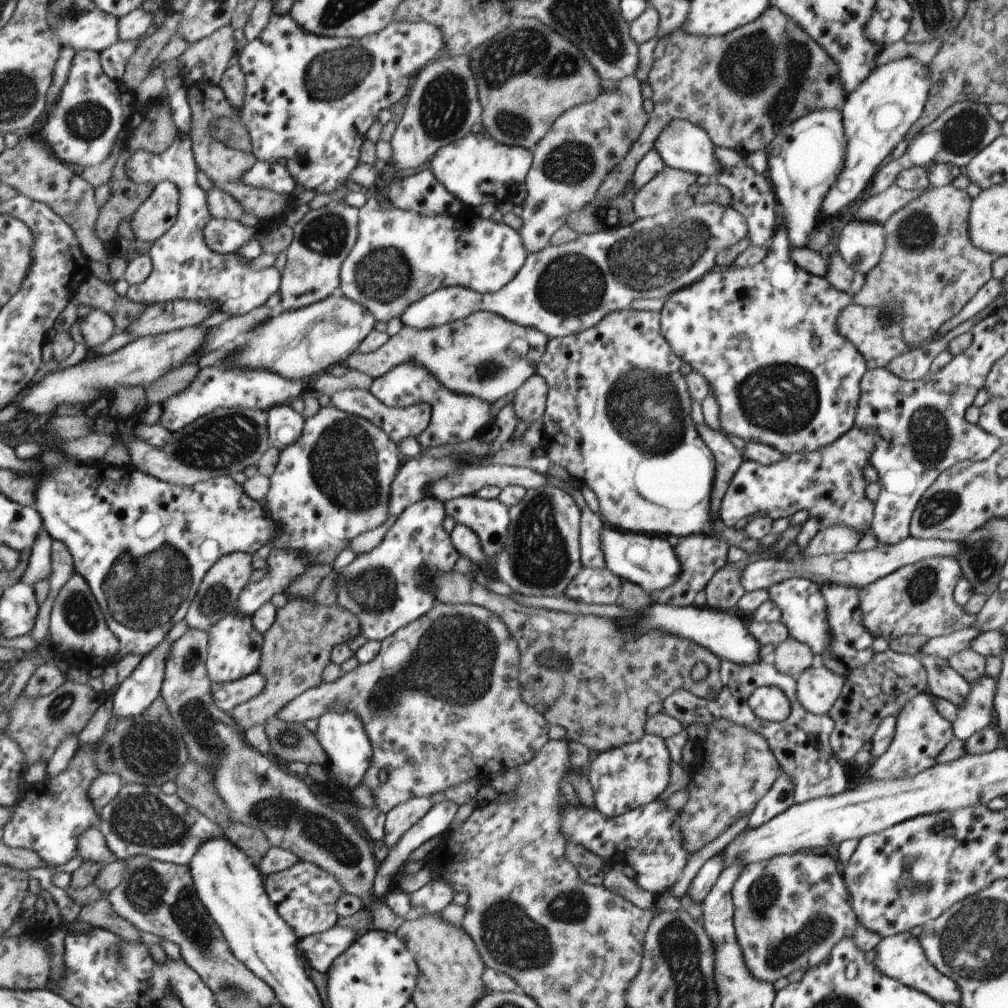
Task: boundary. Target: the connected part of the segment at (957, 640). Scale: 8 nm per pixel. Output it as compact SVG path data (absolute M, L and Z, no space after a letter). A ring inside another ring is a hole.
M972 625L958 632L952 632L949 635L932 637L922 646L919 654L922 654L922 656L930 654L930 656L938 656L938 658L944 658L944 660L948 661L950 656L970 649L972 640L982 636L982 634L984 634L984 630L980 630L980 628Z

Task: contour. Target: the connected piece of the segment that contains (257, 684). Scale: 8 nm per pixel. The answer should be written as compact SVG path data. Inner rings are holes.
M256 673L236 680L236 682L211 684L211 692L215 698L215 704L230 714L239 704L247 703L248 700L260 696L264 686L266 686L266 680L262 678L262 675Z

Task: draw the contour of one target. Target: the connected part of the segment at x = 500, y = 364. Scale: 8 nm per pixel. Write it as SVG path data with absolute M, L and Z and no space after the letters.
M490 311L473 312L468 318L456 319L437 328L416 330L403 326L386 344L370 354L358 350L345 360L350 369L368 374L373 379L384 376L398 364L414 362L424 366L444 388L496 402L517 391L528 378L537 374L537 366L546 350L548 336L536 328L518 326Z

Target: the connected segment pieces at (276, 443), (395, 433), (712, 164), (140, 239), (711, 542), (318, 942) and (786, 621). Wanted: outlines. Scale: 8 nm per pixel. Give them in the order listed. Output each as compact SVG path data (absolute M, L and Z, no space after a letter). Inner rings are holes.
M281 404L267 410L269 444L282 452L294 444L304 428L306 417L301 416L291 405Z
M346 389L330 396L330 404L344 412L361 416L369 420L374 426L384 431L392 442L398 444L410 436L418 436L430 424L432 409L428 404L414 403L404 408L390 408L382 404L369 390Z
M678 119L666 124L653 144L654 150L660 154L660 158L662 158L667 168L676 168L698 175L704 174L711 179L716 179L722 172L720 162L716 160L714 146L715 144L712 144L712 140L703 128L692 124L692 122Z
M168 179L155 185L150 198L139 207L130 222L138 245L150 248L154 241L164 236L174 226L179 211L180 189Z
M704 534L684 536L684 540L674 547L674 552L676 552L680 564L682 564L680 578L674 584L670 584L668 588L650 592L650 598L653 602L672 606L693 606L698 592L705 590L712 576L727 563L728 548L728 544L722 538L716 538L716 536L704 536Z
M337 924L330 930L308 935L298 942L298 952L304 962L316 971L325 974L340 954L357 939L356 930L342 928Z
M789 578L780 584L774 584L768 591L768 598L782 610L782 624L788 628L788 634L794 640L803 642L816 655L824 656L830 646L830 628L826 614L826 600L819 585L803 578Z

